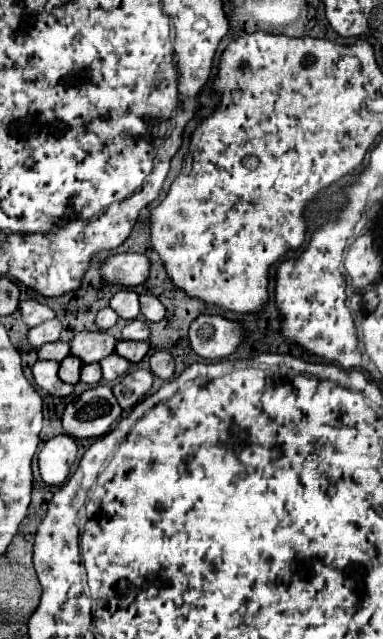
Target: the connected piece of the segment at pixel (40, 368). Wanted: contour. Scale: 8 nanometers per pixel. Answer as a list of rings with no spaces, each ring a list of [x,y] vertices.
[[[44,360],[44,362],[36,362],[32,366],[32,376],[36,380],[36,384],[50,396],[70,396],[74,386],[70,384],[64,384],[60,378],[58,378],[58,362],[52,362],[52,360]]]

